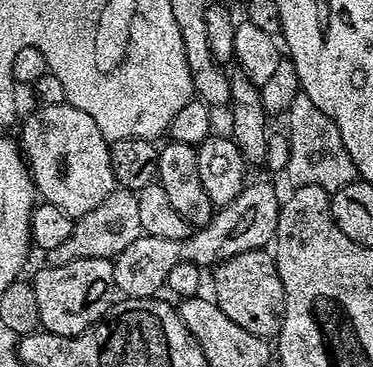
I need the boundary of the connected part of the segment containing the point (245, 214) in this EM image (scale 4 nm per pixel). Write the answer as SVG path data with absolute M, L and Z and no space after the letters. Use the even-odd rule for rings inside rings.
M252 180L229 205L218 208L210 221L187 239L141 234L113 261L115 288L124 298L152 298L166 286L170 270L178 263L211 267L238 253L264 250L275 240L281 207L281 194L271 182Z

